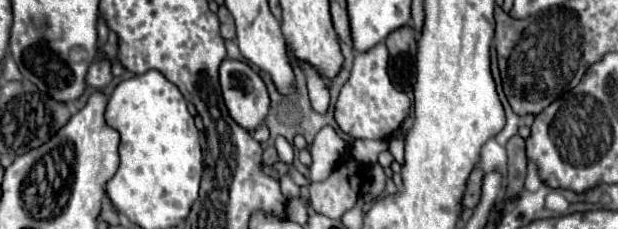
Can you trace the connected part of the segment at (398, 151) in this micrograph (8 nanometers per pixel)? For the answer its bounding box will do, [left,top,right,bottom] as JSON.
[389,139,404,164]

